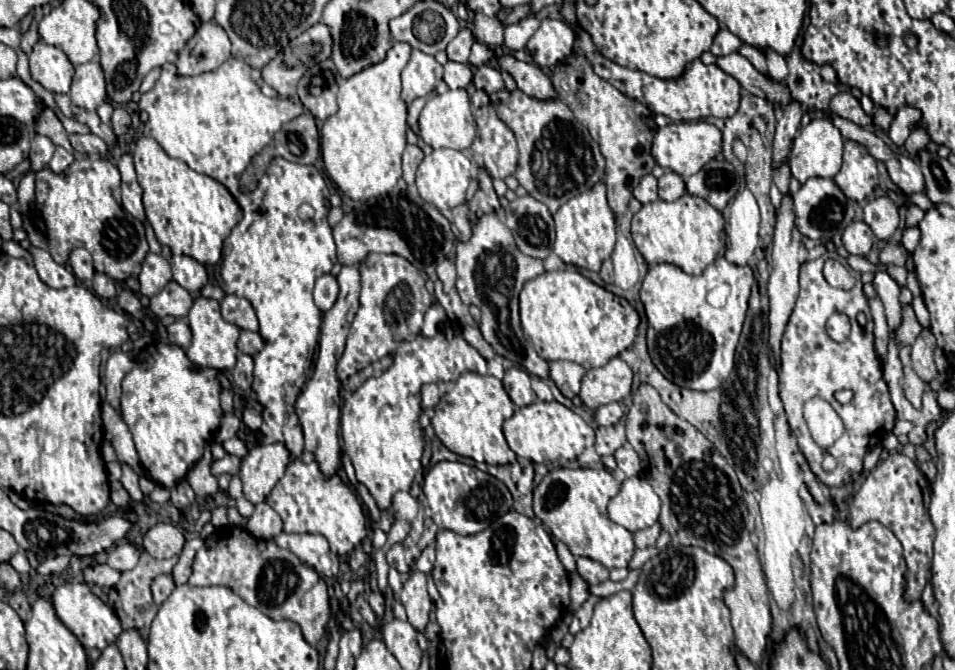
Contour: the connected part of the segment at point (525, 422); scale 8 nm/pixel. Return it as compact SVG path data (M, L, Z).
M534 402L518 408L514 416L504 422L504 436L515 454L536 464L548 460L574 460L588 446L594 446L594 430L576 412L558 402Z

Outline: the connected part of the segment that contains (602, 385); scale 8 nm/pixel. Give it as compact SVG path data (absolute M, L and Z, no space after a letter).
M612 358L602 368L592 368L582 378L580 398L586 408L596 410L610 402L622 402L630 396L634 374L622 358Z

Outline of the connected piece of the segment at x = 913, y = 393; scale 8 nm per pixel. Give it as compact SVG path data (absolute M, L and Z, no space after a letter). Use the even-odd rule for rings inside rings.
M910 368L910 374L904 374L904 394L910 400L914 408L922 406L922 394L924 394L924 382L918 378L918 374Z

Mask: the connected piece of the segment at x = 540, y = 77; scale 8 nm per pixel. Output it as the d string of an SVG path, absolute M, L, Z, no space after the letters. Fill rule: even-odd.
M502 56L500 58L500 68L508 70L514 76L514 80L518 84L518 90L522 90L524 94L530 94L536 100L558 98L552 80L536 64L518 62L514 56Z

